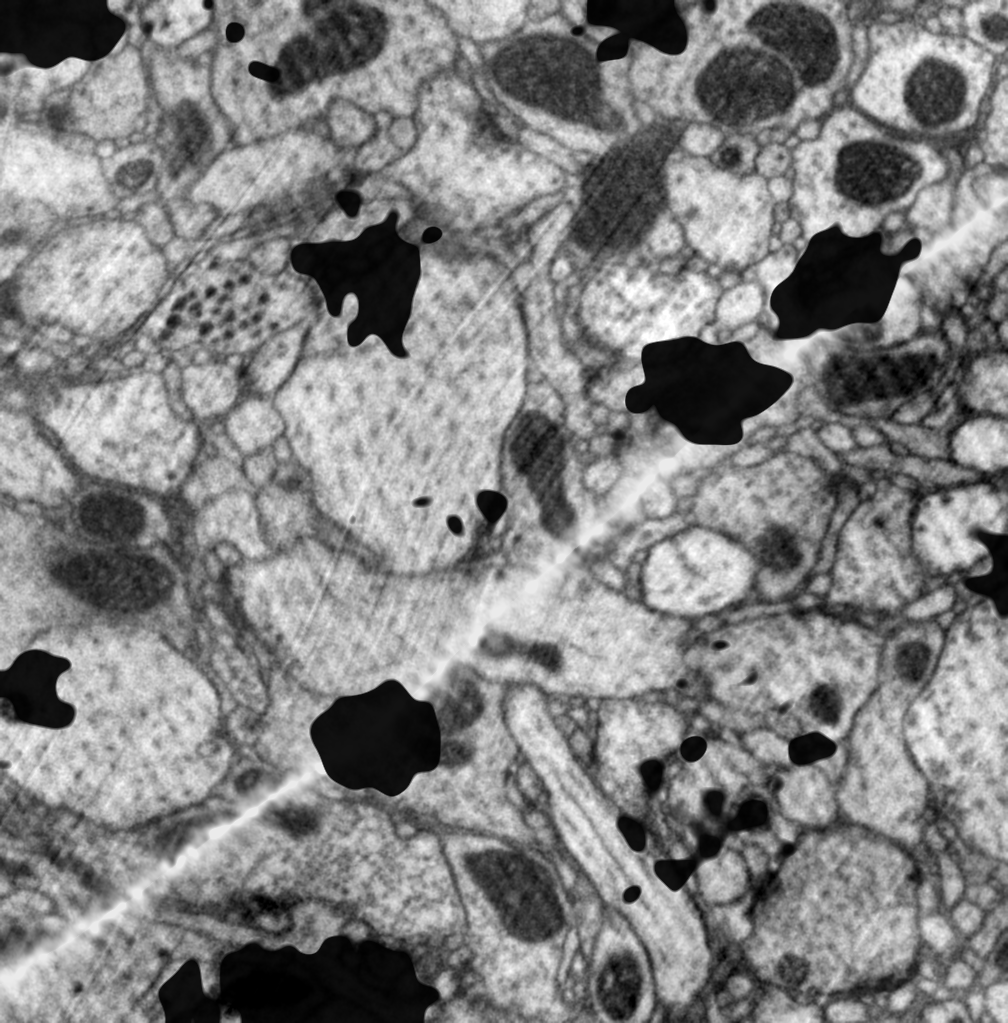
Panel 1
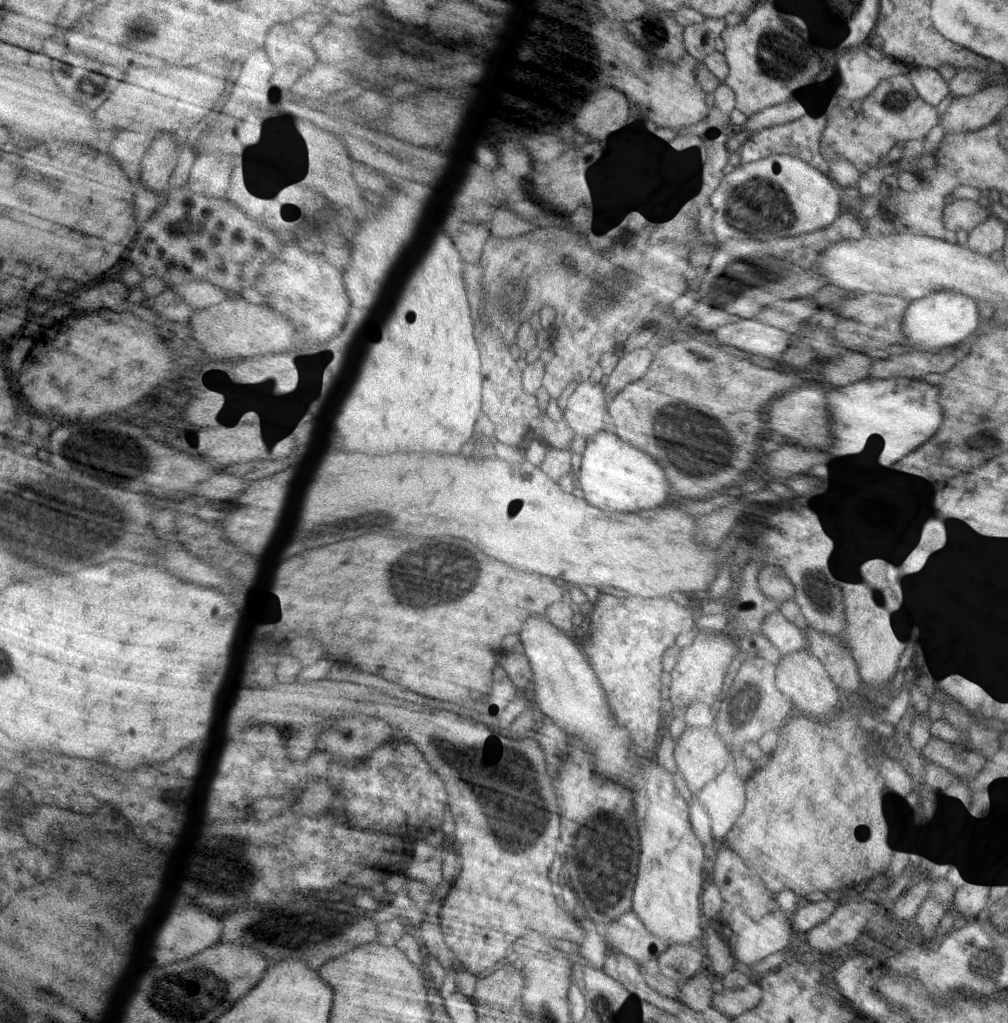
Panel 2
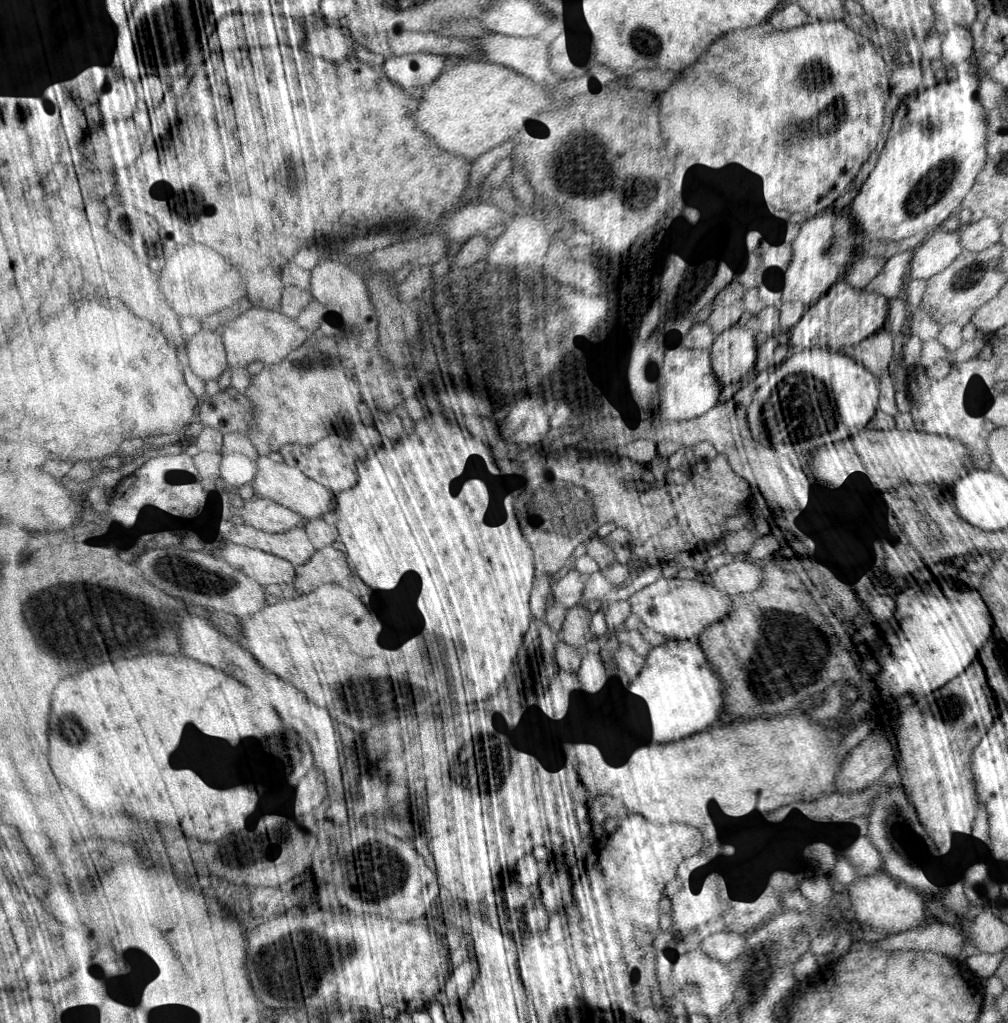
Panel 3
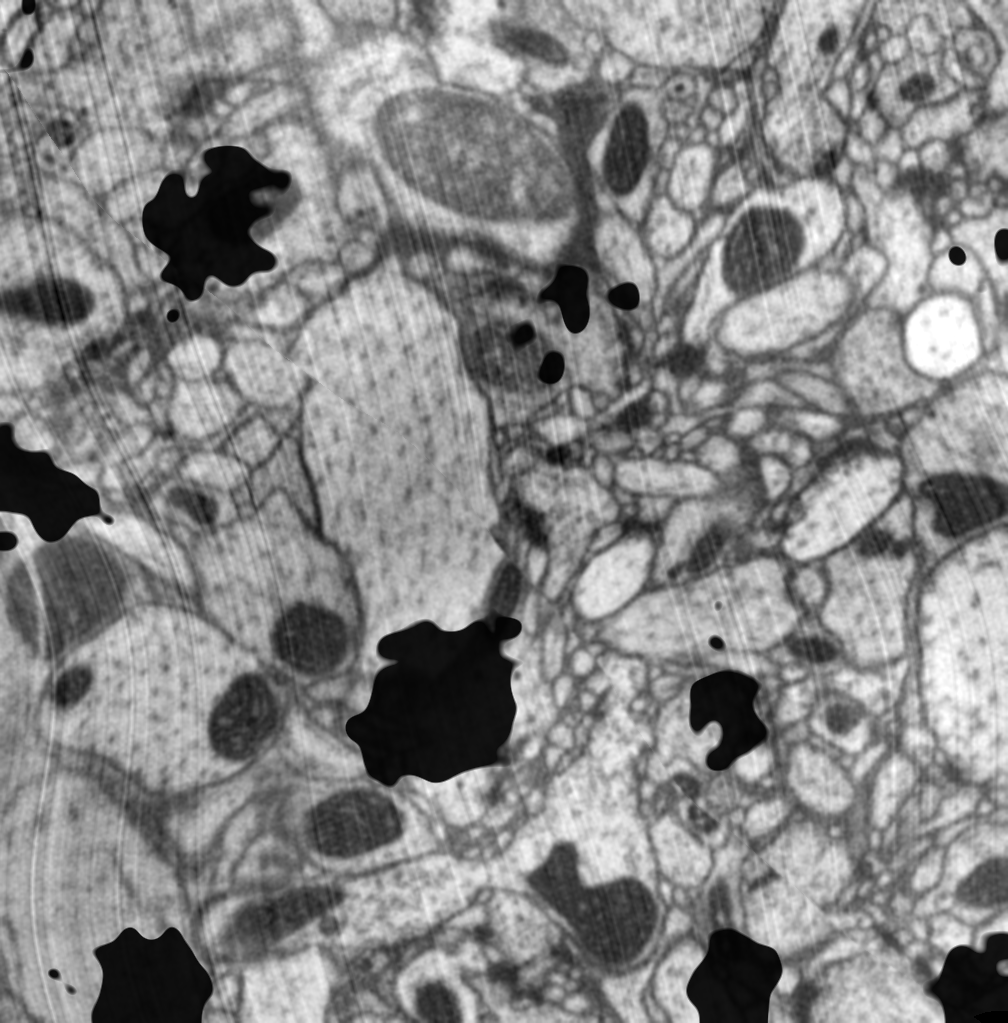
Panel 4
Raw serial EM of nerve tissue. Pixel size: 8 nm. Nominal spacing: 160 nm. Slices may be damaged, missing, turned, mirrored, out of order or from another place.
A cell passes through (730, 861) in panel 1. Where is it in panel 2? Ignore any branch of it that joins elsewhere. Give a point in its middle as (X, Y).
(701, 755)

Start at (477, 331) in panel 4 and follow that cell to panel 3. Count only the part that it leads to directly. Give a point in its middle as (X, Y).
(570, 494)

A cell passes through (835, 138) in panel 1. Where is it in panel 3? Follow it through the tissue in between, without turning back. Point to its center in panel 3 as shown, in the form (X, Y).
(823, 252)

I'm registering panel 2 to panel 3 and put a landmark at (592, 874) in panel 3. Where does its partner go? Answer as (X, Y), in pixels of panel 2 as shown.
(583, 646)

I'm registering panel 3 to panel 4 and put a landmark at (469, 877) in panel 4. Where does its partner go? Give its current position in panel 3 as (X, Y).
(465, 954)

